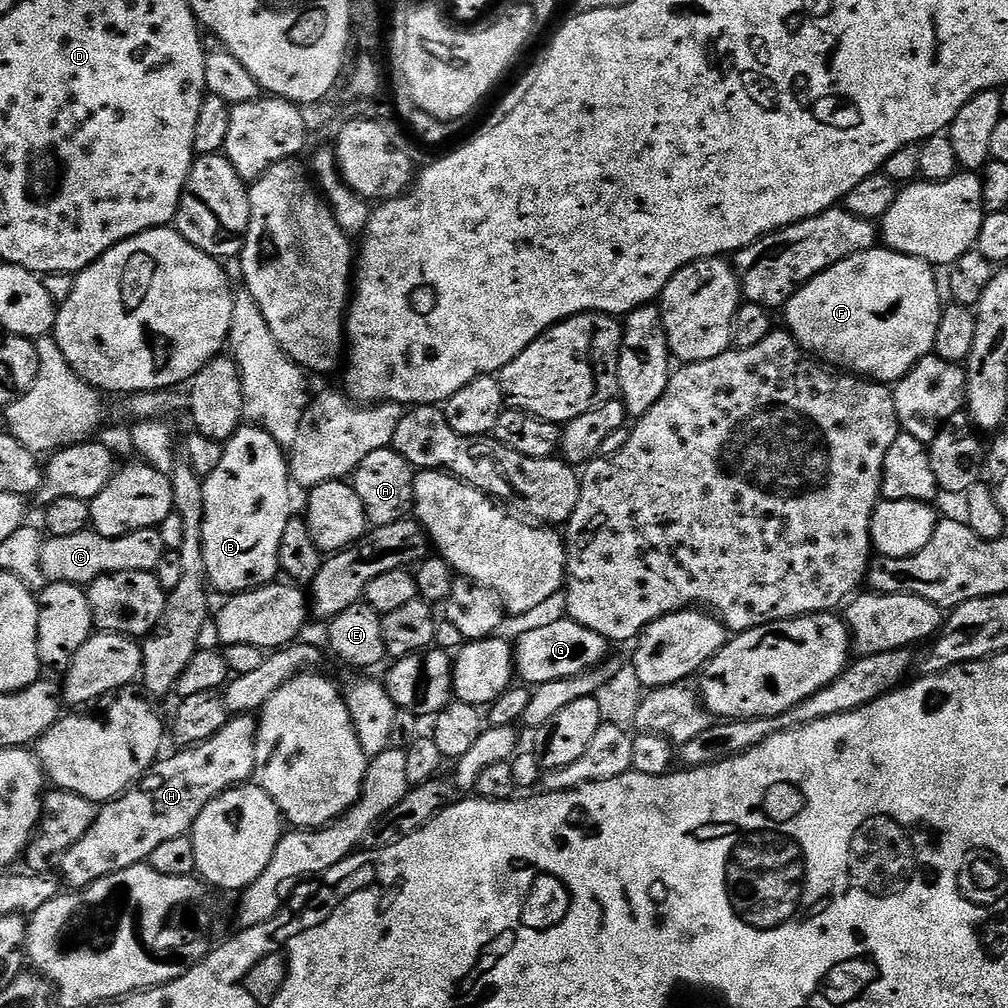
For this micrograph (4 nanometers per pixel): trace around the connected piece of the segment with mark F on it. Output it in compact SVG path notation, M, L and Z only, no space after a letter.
M877 246L865 252L854 254L842 262L830 266L825 272L818 274L810 282L806 282L788 299L788 303L782 312L782 315L788 319L788 324L786 324L787 331L791 332L796 343L805 352L815 357L817 361L823 362L833 369L843 370L848 374L855 374L861 378L875 380L878 384L895 385L896 381L906 374L910 374L910 370L918 361L933 355L934 352L934 338L938 334L938 322L940 321L940 313L942 311L942 303L940 304L940 292L942 296L942 288L941 285L940 288L936 285L936 276L932 272L935 272L933 265L927 264L924 260L919 260L906 254L891 252L891 250L883 246Z

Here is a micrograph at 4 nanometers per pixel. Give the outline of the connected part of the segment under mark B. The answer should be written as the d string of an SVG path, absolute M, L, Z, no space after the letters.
M241 426L224 444L222 462L214 474L203 477L204 521L202 522L202 558L206 558L209 585L223 594L249 592L271 584L281 575L280 547L282 530L293 519L292 490L289 477L289 457L266 430L255 426Z

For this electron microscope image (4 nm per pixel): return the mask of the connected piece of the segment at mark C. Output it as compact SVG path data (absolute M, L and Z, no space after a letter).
M143 528L134 530L125 536L103 536L95 530L89 530L82 534L69 534L67 538L57 536L45 539L42 550L42 570L45 581L53 584L79 584L87 586L106 574L118 574L119 572L155 572L158 562L162 562L166 549L162 542L162 534L159 528Z

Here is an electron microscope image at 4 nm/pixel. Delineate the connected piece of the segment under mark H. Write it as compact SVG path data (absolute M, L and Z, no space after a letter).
M236 714L229 719L226 726L214 738L196 745L194 748L176 750L176 753L167 760L161 758L148 769L148 772L135 786L117 796L114 800L109 800L99 805L94 826L86 830L86 834L66 854L60 859L59 875L63 883L69 889L79 890L114 874L118 870L126 870L135 864L143 864L154 854L162 842L169 838L187 836L191 833L194 822L202 810L214 798L218 798L226 790L239 788L241 784L249 783L253 779L256 770L256 730L258 720L252 714Z

